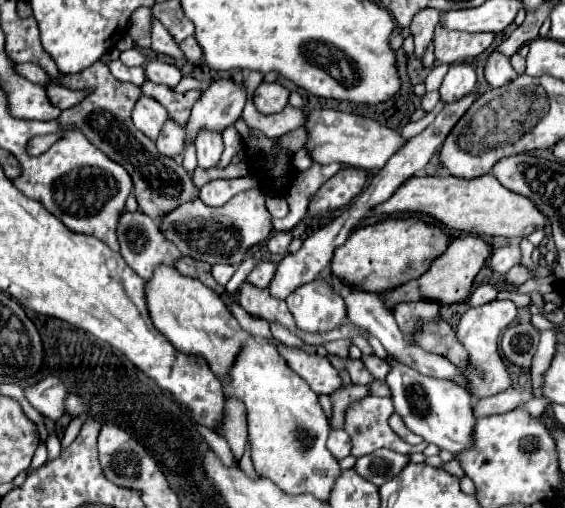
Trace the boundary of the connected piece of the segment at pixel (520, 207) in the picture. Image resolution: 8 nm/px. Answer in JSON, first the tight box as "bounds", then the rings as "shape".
{"bounds":[374,175,546,239],"shape":[[[454,175],[412,177],[388,201],[380,203],[374,209],[374,213],[398,213],[398,211],[430,213],[450,229],[474,233],[480,237],[502,235],[522,239],[536,229],[544,229],[546,225],[544,215],[530,199],[508,191],[494,175],[482,175],[476,179],[460,179]]]}

